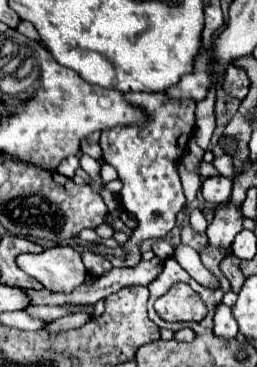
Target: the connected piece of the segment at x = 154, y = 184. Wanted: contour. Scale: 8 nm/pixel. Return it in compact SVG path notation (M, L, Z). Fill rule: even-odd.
M128 92L124 94L124 100L142 108L146 122L102 130L100 148L104 162L114 166L124 182L120 192L122 208L138 218L138 228L126 242L126 250L134 252L148 238L164 238L176 226L176 216L186 204L182 182L176 172L176 160L182 156L192 136L196 104L192 98L172 98L168 94L146 92Z

